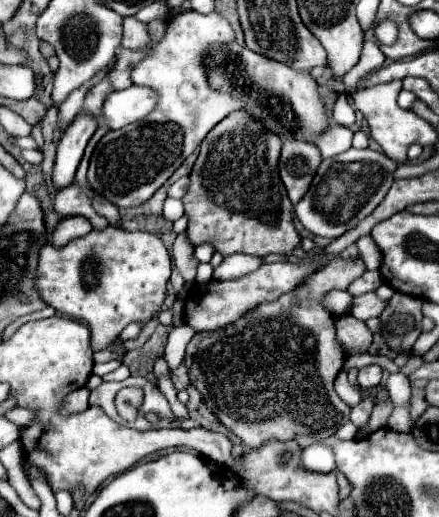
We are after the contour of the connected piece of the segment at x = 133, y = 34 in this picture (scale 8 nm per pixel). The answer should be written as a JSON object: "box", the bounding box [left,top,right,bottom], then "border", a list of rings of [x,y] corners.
{"box":[121,17,151,49],"border":[[[127,17],[123,21],[123,41],[121,45],[127,47],[127,49],[141,49],[143,45],[151,45],[151,39],[149,39],[149,31],[147,31],[147,25],[137,21],[135,17]]]}

